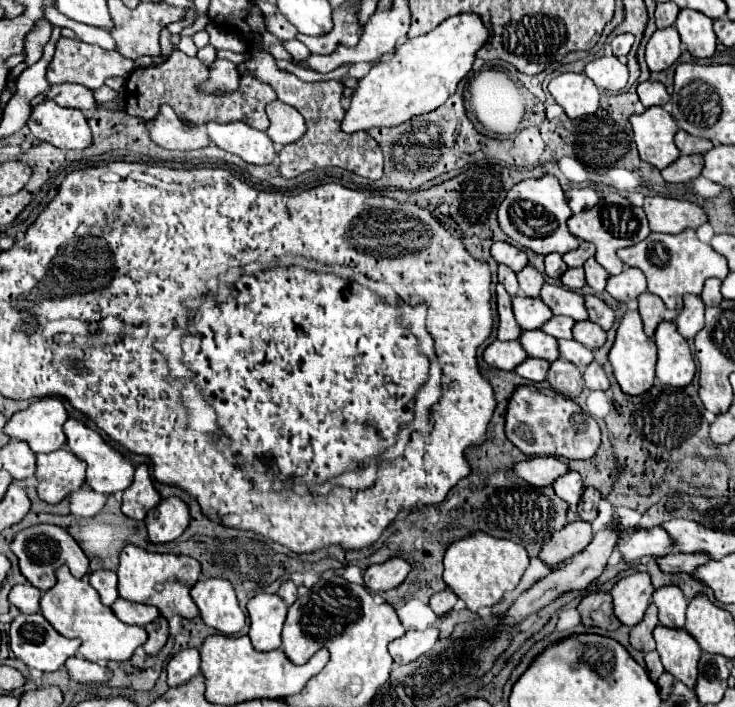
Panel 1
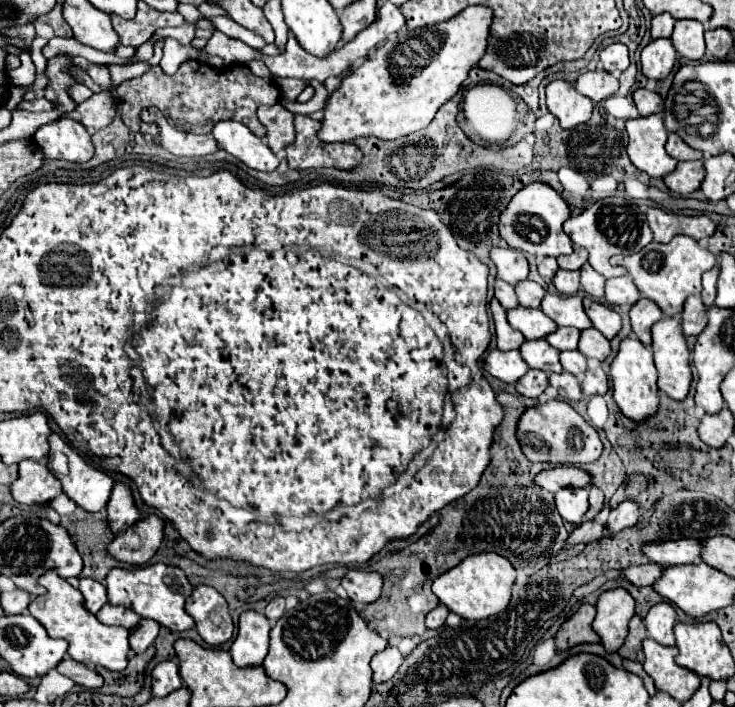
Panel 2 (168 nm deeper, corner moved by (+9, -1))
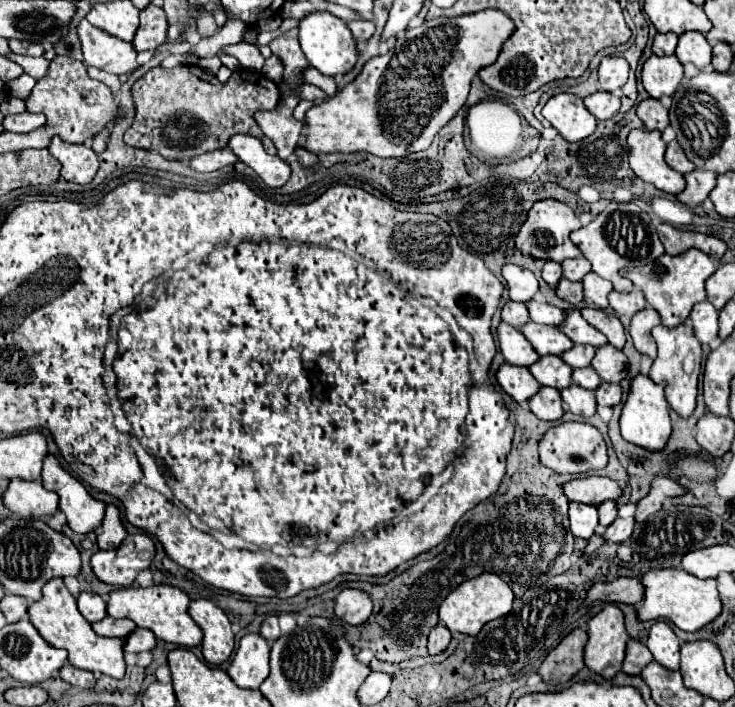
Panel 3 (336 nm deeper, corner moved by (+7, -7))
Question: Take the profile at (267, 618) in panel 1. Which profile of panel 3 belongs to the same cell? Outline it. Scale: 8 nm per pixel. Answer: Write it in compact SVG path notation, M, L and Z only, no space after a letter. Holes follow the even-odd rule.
M247 633L227 669L229 677L243 689L257 689L269 675L269 645L261 633Z

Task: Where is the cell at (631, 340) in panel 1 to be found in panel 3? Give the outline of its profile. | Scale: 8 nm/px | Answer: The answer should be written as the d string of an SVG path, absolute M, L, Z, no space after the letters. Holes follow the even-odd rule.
M635 375L629 385L629 395L621 413L621 435L625 441L641 445L651 451L659 451L665 447L671 435L671 419L669 419L669 403L663 395L663 385L649 379L649 375Z

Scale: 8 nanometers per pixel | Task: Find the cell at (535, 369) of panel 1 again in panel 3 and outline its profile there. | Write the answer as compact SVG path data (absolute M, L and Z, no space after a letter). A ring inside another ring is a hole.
M541 387L535 393L535 397L527 401L527 405L539 419L545 419L545 421L557 421L563 415L561 395L551 387Z

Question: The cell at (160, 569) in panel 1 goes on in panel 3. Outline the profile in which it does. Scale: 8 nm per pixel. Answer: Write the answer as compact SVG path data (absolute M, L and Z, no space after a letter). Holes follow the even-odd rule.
M151 585L151 587L121 587L109 593L107 601L107 613L113 619L127 617L135 621L137 627L147 627L151 629L157 639L163 639L167 643L183 645L183 647L195 647L201 643L201 627L195 625L195 621L189 617L187 607L189 607L189 595L173 585Z

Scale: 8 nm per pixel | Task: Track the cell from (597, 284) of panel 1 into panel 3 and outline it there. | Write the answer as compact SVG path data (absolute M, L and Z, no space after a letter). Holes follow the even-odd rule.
M587 273L583 279L583 287L585 287L585 301L593 303L599 309L607 307L607 295L611 293L611 283L601 279L595 273Z

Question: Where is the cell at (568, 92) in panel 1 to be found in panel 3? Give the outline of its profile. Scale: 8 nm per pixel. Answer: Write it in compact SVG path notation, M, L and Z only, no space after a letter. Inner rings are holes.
M573 93L553 95L543 107L543 117L567 141L581 141L581 139L589 137L597 127L595 115L591 115L587 111L583 99Z

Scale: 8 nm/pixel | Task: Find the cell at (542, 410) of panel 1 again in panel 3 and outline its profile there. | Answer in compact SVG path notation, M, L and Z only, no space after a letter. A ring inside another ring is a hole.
M565 421L549 427L539 439L539 461L541 465L557 471L557 473L585 473L593 469L601 469L607 463L607 447L601 433L589 425L579 421Z

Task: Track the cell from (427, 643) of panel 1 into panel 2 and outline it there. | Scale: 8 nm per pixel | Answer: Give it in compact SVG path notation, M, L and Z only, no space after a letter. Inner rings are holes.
M387 647L385 651L377 653L371 659L371 669L373 669L373 683L385 683L389 681L397 669L403 663L403 655L399 653L397 647Z

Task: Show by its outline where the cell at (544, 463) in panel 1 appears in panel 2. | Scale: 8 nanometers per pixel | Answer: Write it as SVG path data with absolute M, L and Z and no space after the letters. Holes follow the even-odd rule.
M561 465L549 471L543 471L535 477L535 483L551 493L557 493L565 487L587 487L591 483L591 475L579 467Z

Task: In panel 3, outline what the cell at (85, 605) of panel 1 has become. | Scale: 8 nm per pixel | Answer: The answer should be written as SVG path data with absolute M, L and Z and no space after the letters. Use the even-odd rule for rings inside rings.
M51 579L43 587L43 599L29 605L29 619L49 645L63 647L69 651L69 663L73 667L93 671L93 673L103 673L115 679L123 679L125 675L123 639L97 635L93 627L87 623L87 619L83 619L81 611L77 609L77 599L67 591L63 579Z

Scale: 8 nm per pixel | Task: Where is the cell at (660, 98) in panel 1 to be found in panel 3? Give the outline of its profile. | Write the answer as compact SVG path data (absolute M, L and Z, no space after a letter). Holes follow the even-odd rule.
M649 97L637 105L637 117L645 123L647 129L663 131L669 125L667 109L659 103L659 99L653 99L653 97Z

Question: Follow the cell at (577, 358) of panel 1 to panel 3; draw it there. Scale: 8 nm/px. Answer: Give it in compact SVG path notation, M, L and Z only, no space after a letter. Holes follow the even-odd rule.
M593 367L573 369L573 383L583 389L597 389L601 383L601 377L597 375L597 371Z

